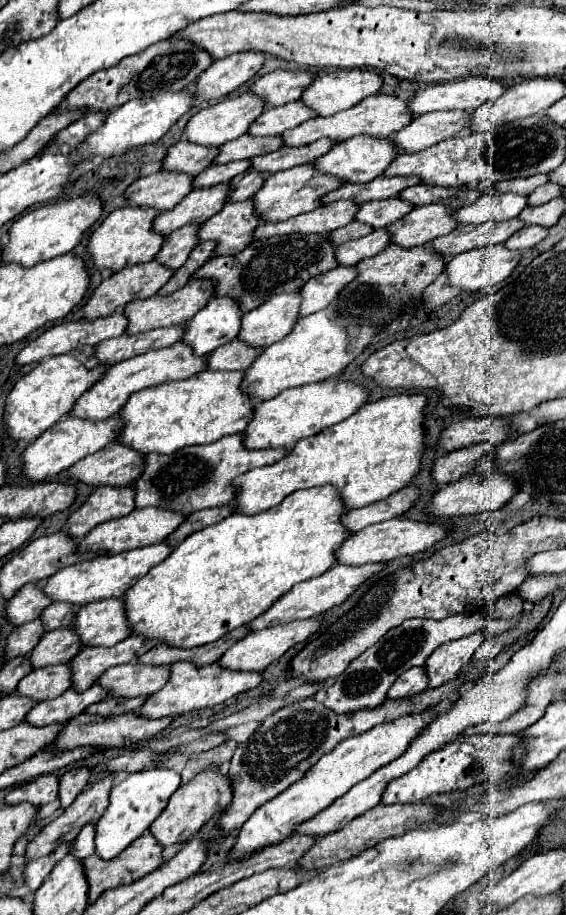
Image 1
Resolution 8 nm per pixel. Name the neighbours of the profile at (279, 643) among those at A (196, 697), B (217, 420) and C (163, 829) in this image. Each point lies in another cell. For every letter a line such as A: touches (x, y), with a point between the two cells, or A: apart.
A: touches (236, 670)
B: apart
C: apart

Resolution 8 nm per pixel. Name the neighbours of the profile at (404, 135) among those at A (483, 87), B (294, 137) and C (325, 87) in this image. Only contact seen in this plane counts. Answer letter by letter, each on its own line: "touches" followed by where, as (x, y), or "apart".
A: touches (442, 110)
B: touches (400, 128)
C: apart

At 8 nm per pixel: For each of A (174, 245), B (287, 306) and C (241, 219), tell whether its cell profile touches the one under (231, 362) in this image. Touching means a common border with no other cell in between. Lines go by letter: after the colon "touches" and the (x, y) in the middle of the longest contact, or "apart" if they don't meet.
A: apart
B: touches (247, 344)
C: apart

